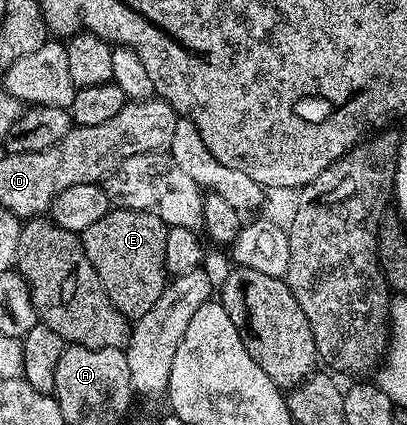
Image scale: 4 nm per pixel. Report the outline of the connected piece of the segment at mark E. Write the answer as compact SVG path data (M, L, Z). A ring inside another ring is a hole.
M113 207L98 222L92 226L86 226L82 234L82 243L86 258L90 258L90 266L98 274L110 302L123 316L128 317L129 321L135 322L158 302L158 298L164 293L166 287L166 238L168 237L169 225L162 222L160 216L153 212L139 212L129 208Z

